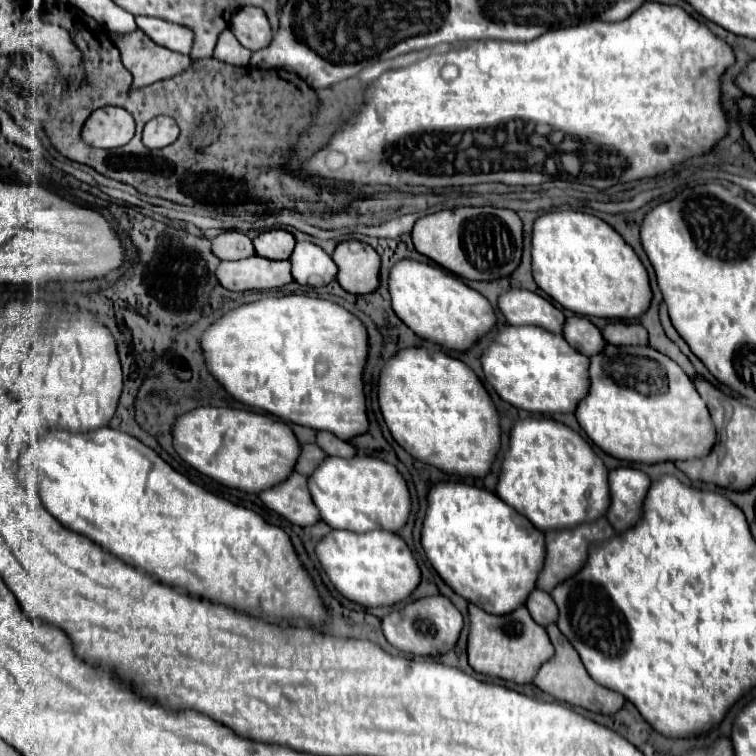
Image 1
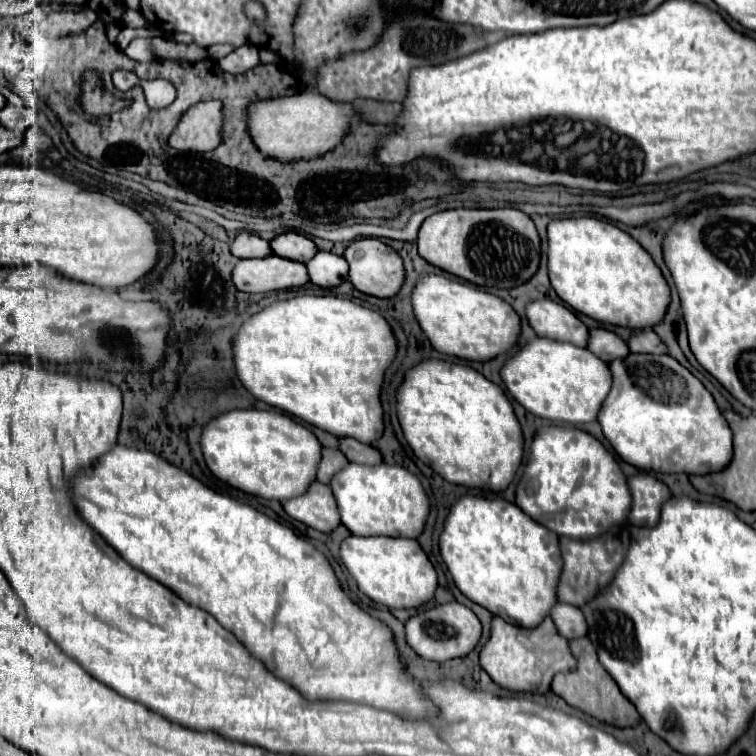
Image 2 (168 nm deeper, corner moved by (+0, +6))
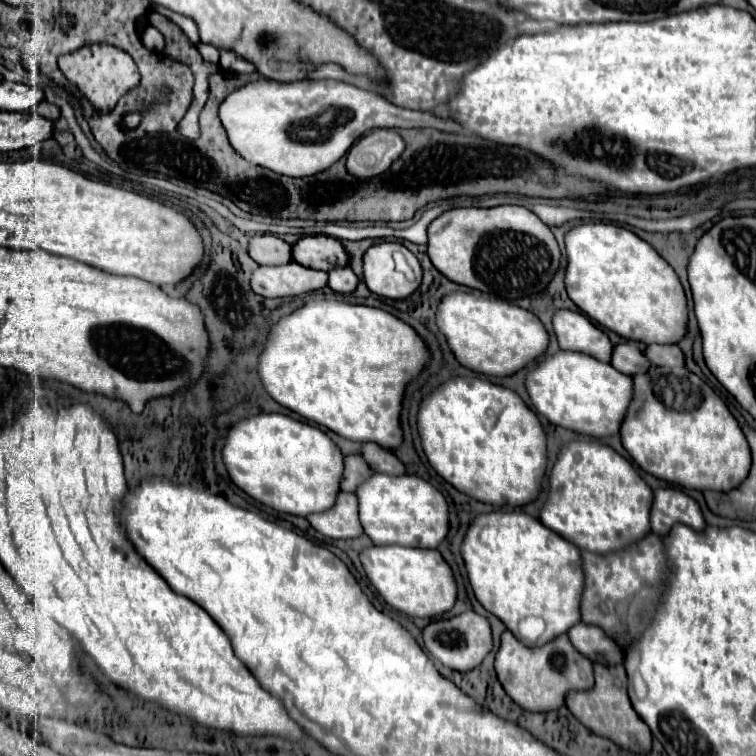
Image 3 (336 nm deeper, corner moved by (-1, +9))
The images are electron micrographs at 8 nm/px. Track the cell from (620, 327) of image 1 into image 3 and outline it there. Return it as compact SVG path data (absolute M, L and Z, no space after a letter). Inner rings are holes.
M650 344L646 346L644 354L656 366L672 366L672 368L684 366L684 354L676 344Z

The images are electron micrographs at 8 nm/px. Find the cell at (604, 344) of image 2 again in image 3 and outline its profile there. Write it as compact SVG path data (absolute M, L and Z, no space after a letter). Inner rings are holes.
M624 342L624 344L614 346L610 364L612 364L616 370L628 374L628 376L632 376L632 374L636 374L636 372L644 372L644 370L650 368L648 358L646 358L634 344L630 344L630 342Z

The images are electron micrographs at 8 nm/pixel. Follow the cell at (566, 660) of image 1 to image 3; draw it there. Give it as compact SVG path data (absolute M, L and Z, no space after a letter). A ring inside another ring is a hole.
M594 662L594 686L588 690L572 690L566 694L568 710L592 732L610 738L622 748L630 748L634 752L648 752L652 744L652 734L644 720L636 714L628 700L626 692L626 672L622 666L606 666ZM636 738L636 740L634 740Z

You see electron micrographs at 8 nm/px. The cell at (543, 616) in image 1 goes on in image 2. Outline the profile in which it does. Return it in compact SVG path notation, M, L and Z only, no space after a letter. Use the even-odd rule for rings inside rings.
M557 603L551 617L559 629L559 635L563 635L565 639L577 639L587 635L587 621L577 607Z

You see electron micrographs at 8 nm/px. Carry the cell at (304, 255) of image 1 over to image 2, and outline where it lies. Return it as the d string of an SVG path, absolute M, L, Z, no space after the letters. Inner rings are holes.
M319 251L309 263L307 263L309 277L319 287L339 287L343 281L347 281L349 265L343 257Z

